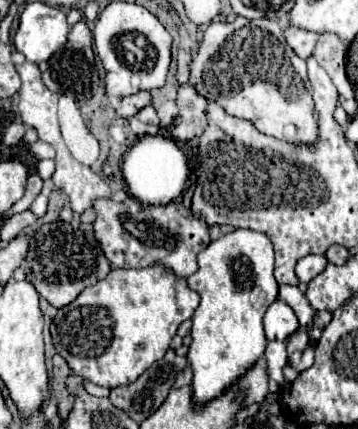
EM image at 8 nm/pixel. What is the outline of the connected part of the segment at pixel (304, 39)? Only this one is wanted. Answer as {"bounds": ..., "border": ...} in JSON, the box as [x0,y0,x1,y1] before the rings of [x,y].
{"bounds":[284,28,318,58],"border":[[[286,28],[284,30],[284,38],[286,38],[286,44],[300,56],[300,58],[308,58],[312,56],[314,52],[314,46],[316,46],[316,40],[318,40],[318,34],[316,32],[310,32],[310,30],[304,30],[304,28]]]}

